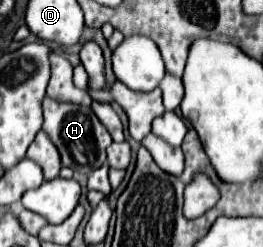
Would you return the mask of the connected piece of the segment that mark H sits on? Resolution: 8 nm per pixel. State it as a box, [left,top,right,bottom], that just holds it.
[42,97,112,173]

